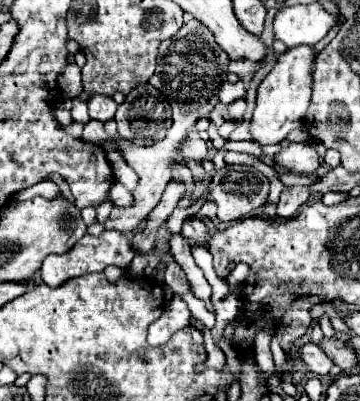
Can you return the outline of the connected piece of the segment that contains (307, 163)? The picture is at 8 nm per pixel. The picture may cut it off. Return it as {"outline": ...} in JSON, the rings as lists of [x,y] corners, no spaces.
{"outline":[[[294,142],[284,146],[282,152],[274,156],[274,162],[288,168],[290,172],[296,172],[296,174],[312,174],[320,166],[320,160],[318,160],[314,146],[294,144]]]}

